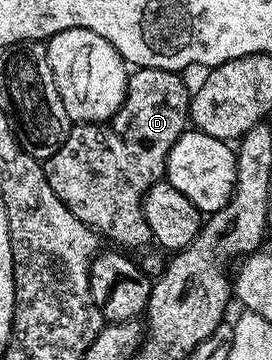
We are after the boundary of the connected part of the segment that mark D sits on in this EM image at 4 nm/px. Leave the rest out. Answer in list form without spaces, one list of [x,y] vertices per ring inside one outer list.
[[[135,68],[129,74],[126,83],[126,98],[122,106],[112,114],[108,123],[78,123],[71,128],[68,139],[64,139],[64,143],[60,147],[60,151],[56,151],[56,155],[52,155],[44,163],[46,178],[52,187],[52,191],[56,191],[56,195],[64,203],[64,207],[68,207],[68,211],[72,211],[72,215],[76,215],[76,219],[83,221],[86,226],[93,229],[95,233],[106,237],[107,242],[113,243],[115,246],[121,247],[126,251],[134,251],[130,249],[138,249],[141,245],[151,244],[152,238],[150,228],[148,227],[148,219],[144,219],[144,211],[142,210],[142,201],[146,197],[146,192],[151,189],[157,181],[163,180],[166,175],[166,160],[168,159],[168,151],[172,151],[172,147],[176,143],[176,139],[180,139],[180,135],[186,132],[188,128],[188,118],[190,115],[190,98],[191,90],[186,90],[186,85],[182,82],[183,74],[175,71],[169,73],[163,69],[139,69]]]

